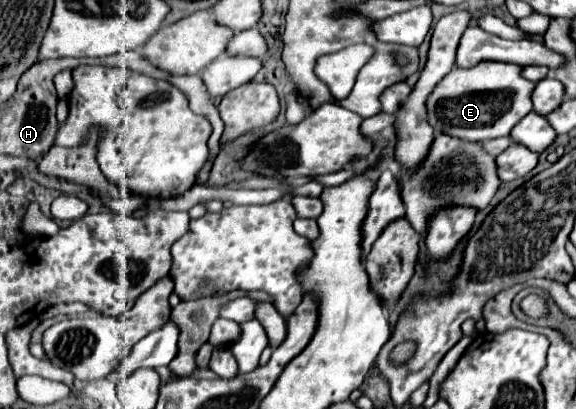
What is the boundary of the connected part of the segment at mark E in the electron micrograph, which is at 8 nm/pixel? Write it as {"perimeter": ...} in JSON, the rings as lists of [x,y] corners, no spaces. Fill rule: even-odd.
{"perimeter":[[[481,62],[473,68],[453,68],[429,94],[427,98],[427,122],[435,132],[445,132],[447,136],[457,136],[459,140],[469,142],[483,142],[491,138],[509,136],[511,128],[531,112],[531,90],[533,82],[521,78],[521,66],[509,64],[509,62]]]}

